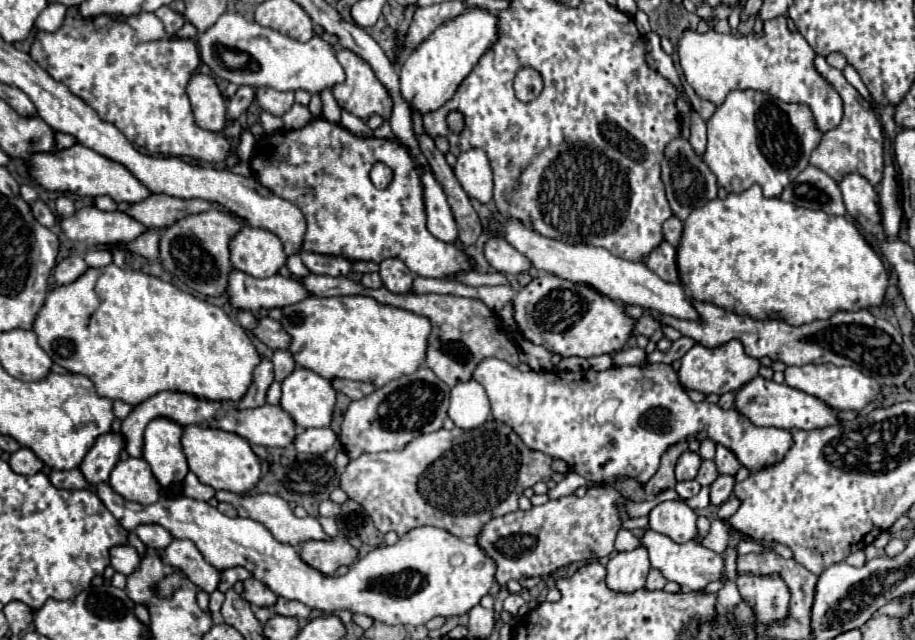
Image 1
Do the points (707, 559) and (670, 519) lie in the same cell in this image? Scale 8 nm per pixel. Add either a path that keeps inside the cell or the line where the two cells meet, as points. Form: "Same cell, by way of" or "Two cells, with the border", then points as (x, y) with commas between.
Two cells, with the border (648, 528), (659, 534), (669, 536), (671, 540), (679, 544), (689, 541), (698, 535)

